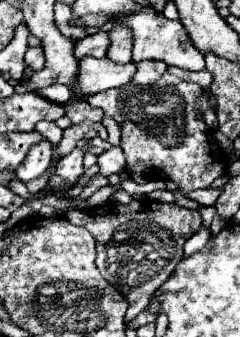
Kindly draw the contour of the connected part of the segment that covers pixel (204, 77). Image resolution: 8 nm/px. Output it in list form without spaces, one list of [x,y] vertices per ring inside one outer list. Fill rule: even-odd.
[[[169,67],[168,71],[176,77],[180,77],[180,79],[198,83],[202,89],[208,89],[210,83],[212,83],[212,77],[210,77],[210,73],[206,69],[202,69],[202,71],[188,71],[178,67]]]

